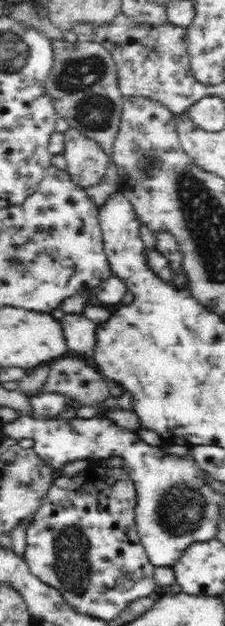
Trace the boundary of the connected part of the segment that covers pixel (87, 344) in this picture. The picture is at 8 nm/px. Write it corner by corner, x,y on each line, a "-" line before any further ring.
79,312
68,313
58,321
61,323
69,352
92,362
97,327
95,322

